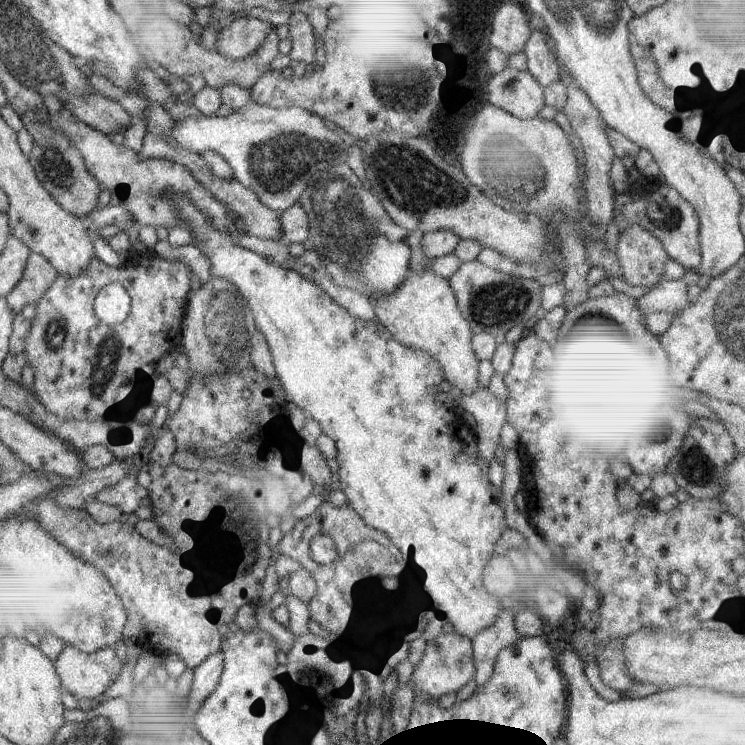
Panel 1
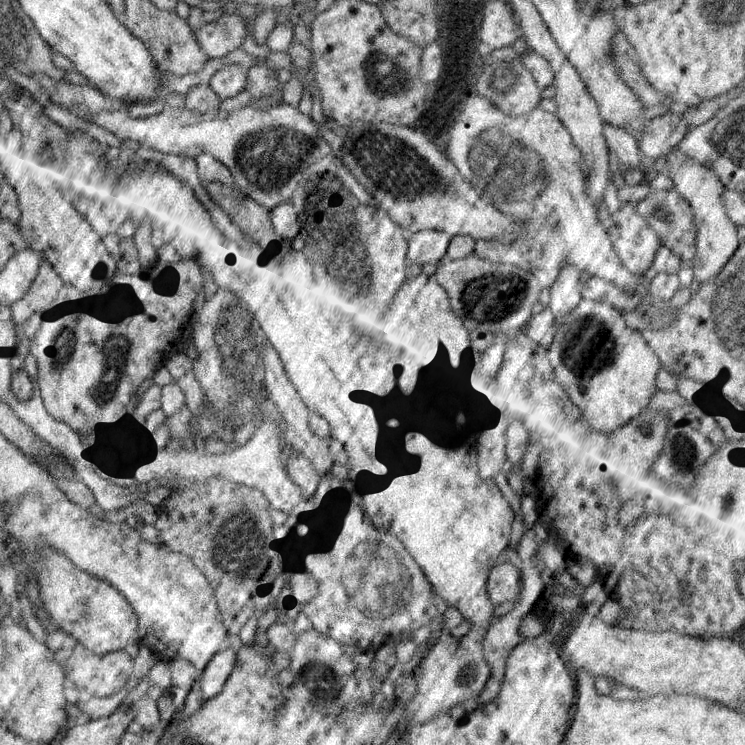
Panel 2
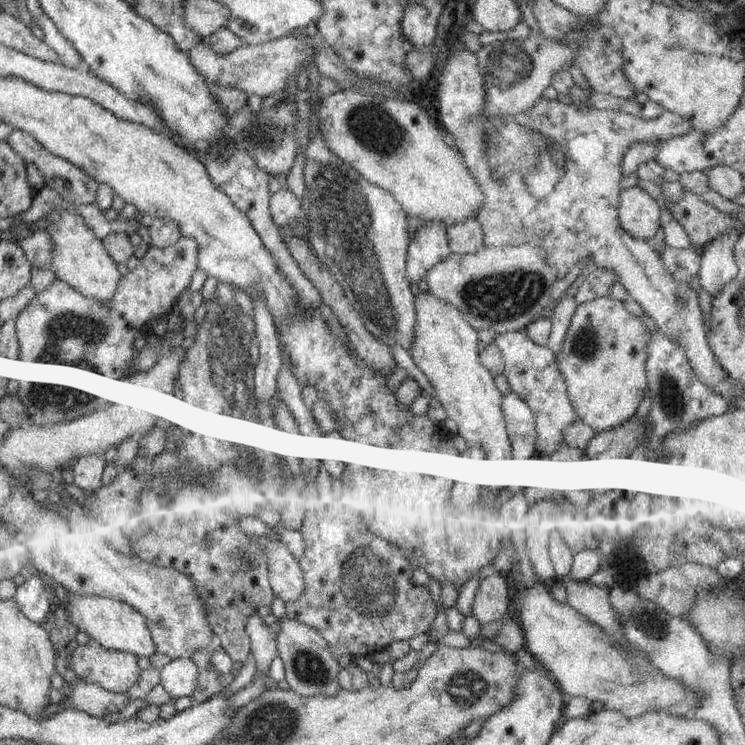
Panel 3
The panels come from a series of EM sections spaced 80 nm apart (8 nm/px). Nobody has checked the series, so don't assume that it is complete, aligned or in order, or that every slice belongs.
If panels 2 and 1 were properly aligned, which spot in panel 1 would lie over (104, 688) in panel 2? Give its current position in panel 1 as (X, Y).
(96, 684)

